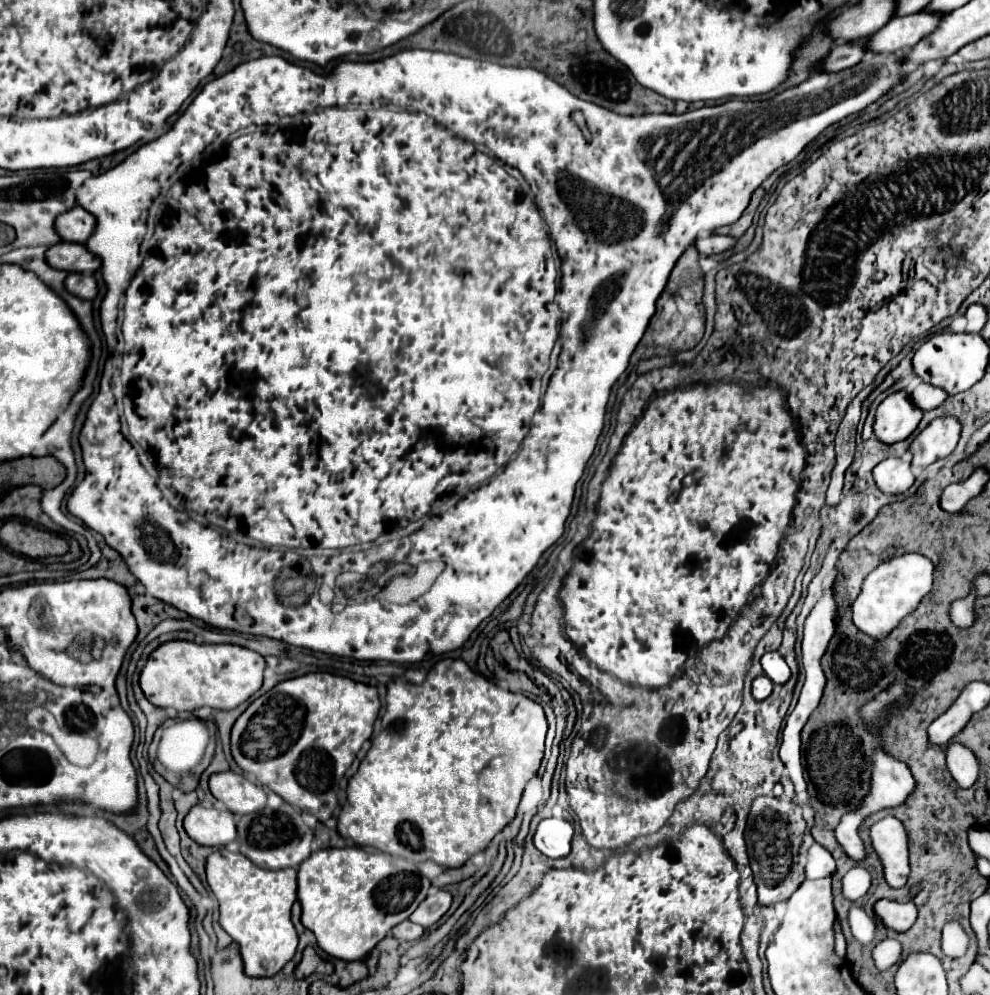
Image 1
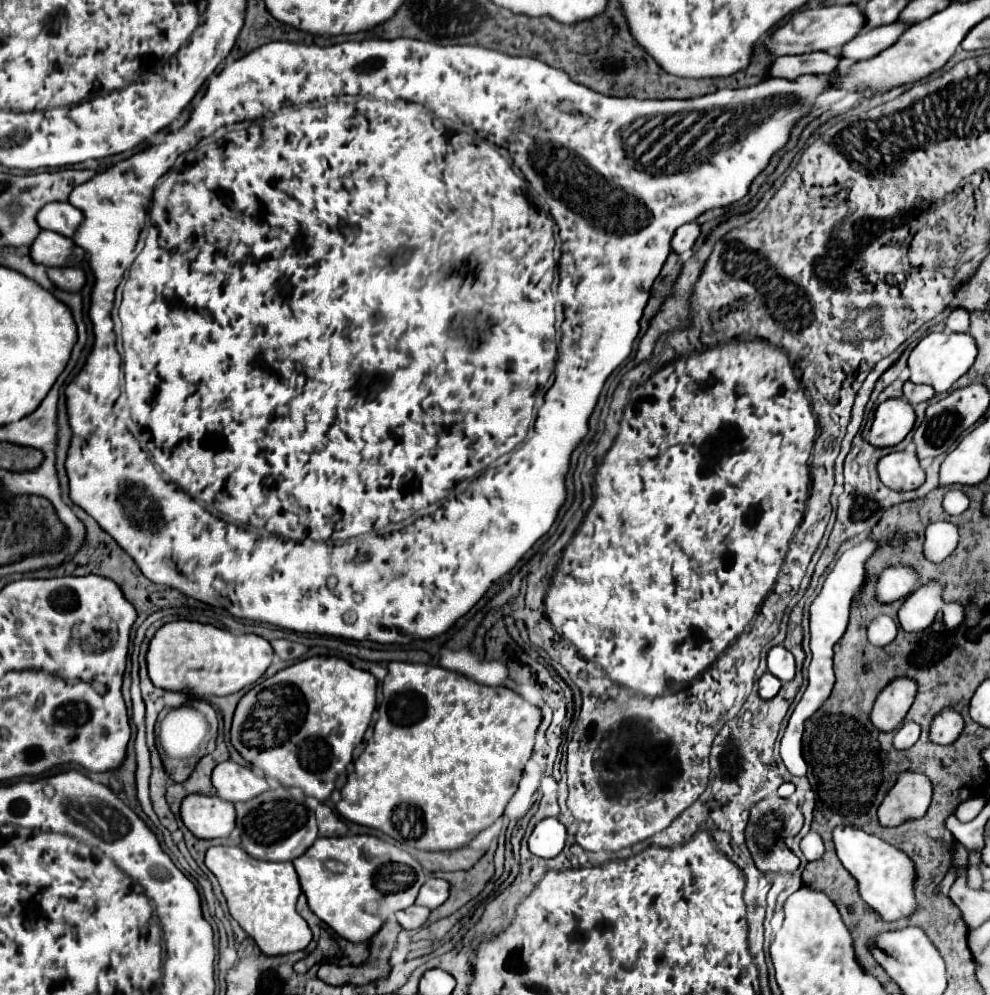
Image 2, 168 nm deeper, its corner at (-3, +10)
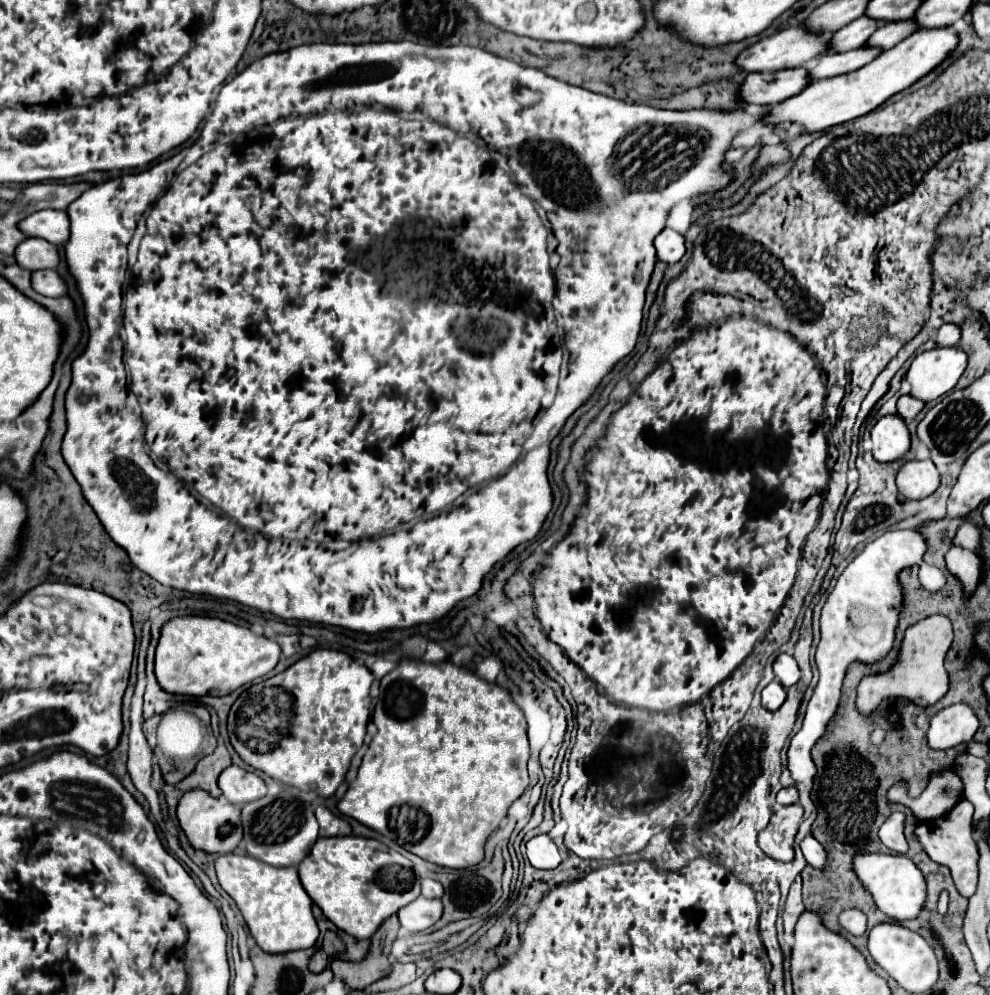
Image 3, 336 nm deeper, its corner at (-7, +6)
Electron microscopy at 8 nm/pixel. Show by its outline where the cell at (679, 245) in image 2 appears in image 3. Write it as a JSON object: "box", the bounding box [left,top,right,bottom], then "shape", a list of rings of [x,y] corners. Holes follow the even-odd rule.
{"box":[654,229,686,263],"shape":[[[662,229],[658,235],[656,235],[656,241],[654,241],[654,247],[656,247],[656,259],[658,261],[664,261],[664,263],[676,263],[682,259],[686,247],[684,247],[684,237],[674,231],[674,229]]]}

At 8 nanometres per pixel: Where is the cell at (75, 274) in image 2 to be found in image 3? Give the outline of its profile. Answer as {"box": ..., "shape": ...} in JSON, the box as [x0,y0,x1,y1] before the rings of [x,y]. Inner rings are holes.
{"box":[32,269,66,297],"shape":[[[54,269],[34,271],[32,289],[44,297],[64,297],[66,295],[66,283],[60,279],[60,275]]]}

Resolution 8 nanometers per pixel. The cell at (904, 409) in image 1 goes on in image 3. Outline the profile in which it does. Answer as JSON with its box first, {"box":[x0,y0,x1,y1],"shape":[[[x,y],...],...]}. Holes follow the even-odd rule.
{"box":[872,415,910,463],"shape":[[[886,415],[872,427],[874,457],[880,463],[902,459],[910,449],[910,431],[898,415]]]}

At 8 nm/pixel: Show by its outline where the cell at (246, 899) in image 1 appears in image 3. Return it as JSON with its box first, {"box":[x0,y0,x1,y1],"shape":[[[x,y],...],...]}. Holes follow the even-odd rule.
{"box":[216,855,320,953],"shape":[[[222,855],[216,861],[216,873],[222,889],[236,901],[244,921],[266,953],[288,953],[296,949],[310,949],[320,929],[312,915],[312,899],[298,879],[298,867],[270,867],[250,855]]]}

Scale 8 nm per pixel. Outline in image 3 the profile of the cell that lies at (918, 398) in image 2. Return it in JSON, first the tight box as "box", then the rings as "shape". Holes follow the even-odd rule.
{"box":[898,395,924,423],"shape":[[[902,395],[902,397],[898,399],[898,415],[900,415],[906,423],[910,423],[910,421],[922,411],[922,407],[924,407],[924,403],[918,401],[918,399],[914,399],[914,397],[910,397],[910,395]]]}

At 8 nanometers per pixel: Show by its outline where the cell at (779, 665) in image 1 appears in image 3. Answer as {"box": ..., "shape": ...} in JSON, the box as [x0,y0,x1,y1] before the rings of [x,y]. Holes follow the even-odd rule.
{"box":[774,653,800,687],"shape":[[[780,653],[774,661],[774,675],[776,675],[778,683],[784,687],[792,687],[794,683],[798,683],[800,669],[798,669],[794,657],[788,653]]]}

